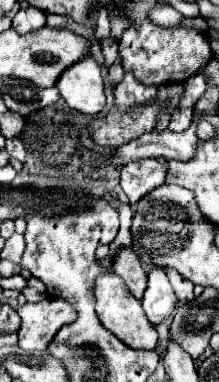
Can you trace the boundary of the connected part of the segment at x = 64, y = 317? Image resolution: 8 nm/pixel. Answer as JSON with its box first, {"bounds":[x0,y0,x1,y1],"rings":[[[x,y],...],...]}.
{"bounds":[17,297,77,351],"rings":[[[49,297],[39,303],[27,303],[17,307],[17,311],[21,317],[19,347],[25,351],[45,351],[61,325],[73,323],[77,319],[75,307],[57,297]]]}

